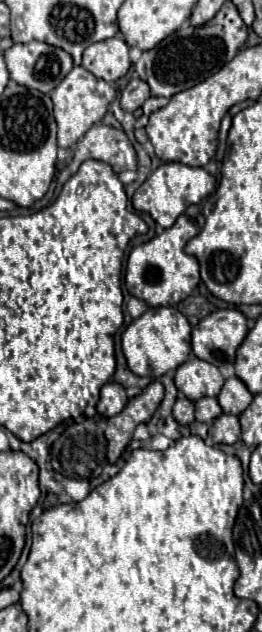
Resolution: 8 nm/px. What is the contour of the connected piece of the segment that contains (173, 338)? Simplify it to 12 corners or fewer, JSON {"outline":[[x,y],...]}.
{"outline":[[148,308],[122,334],[128,368],[160,378],[192,352],[190,324]]}

